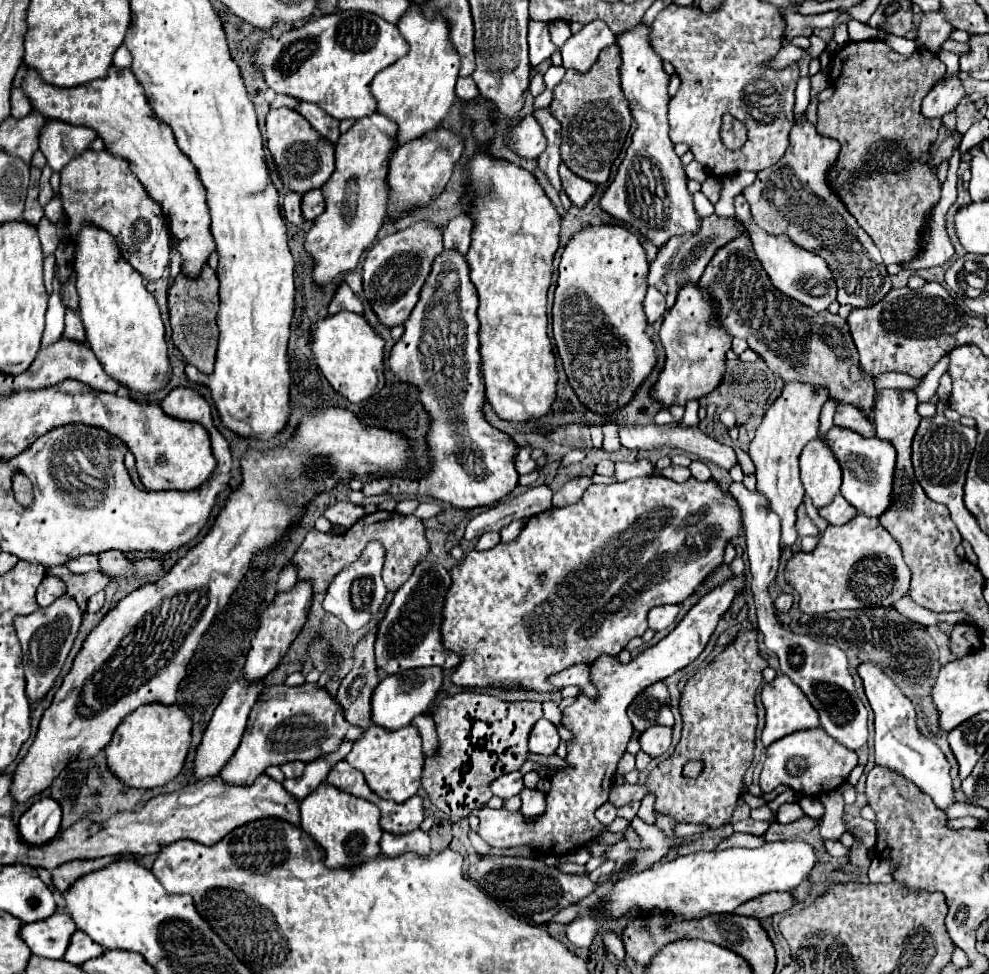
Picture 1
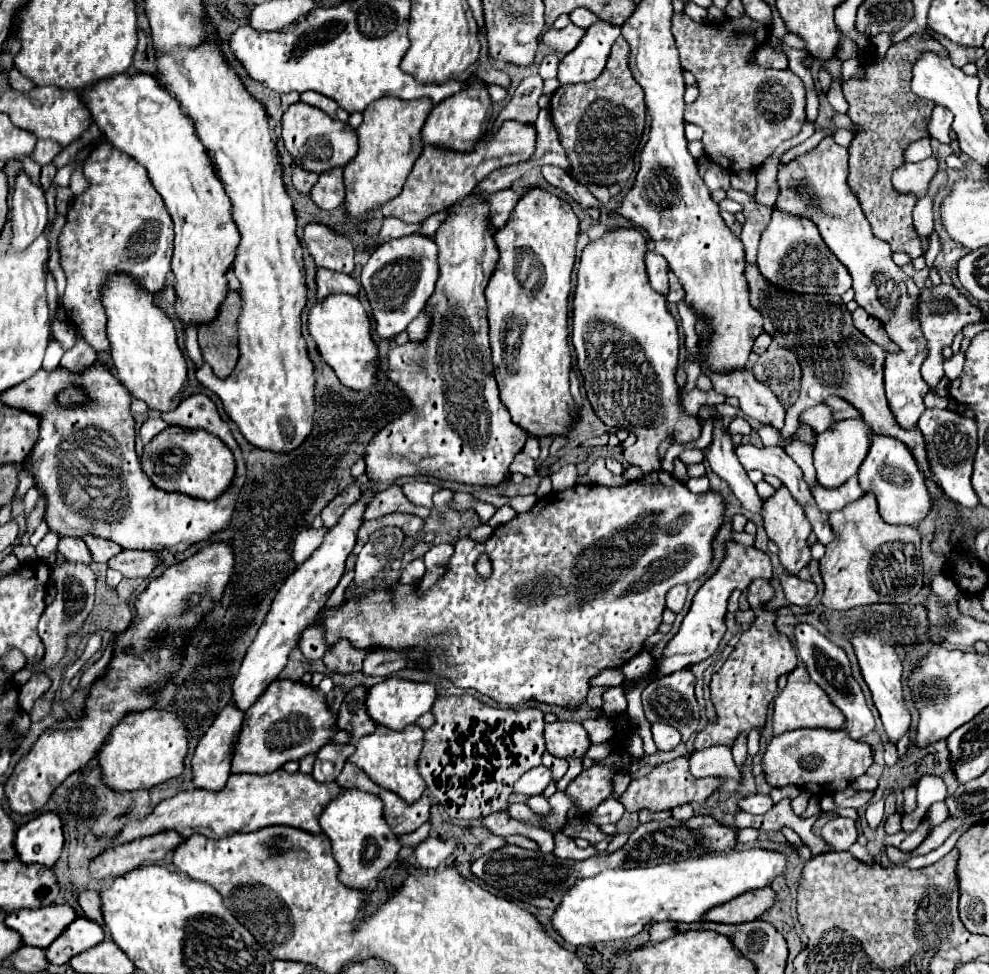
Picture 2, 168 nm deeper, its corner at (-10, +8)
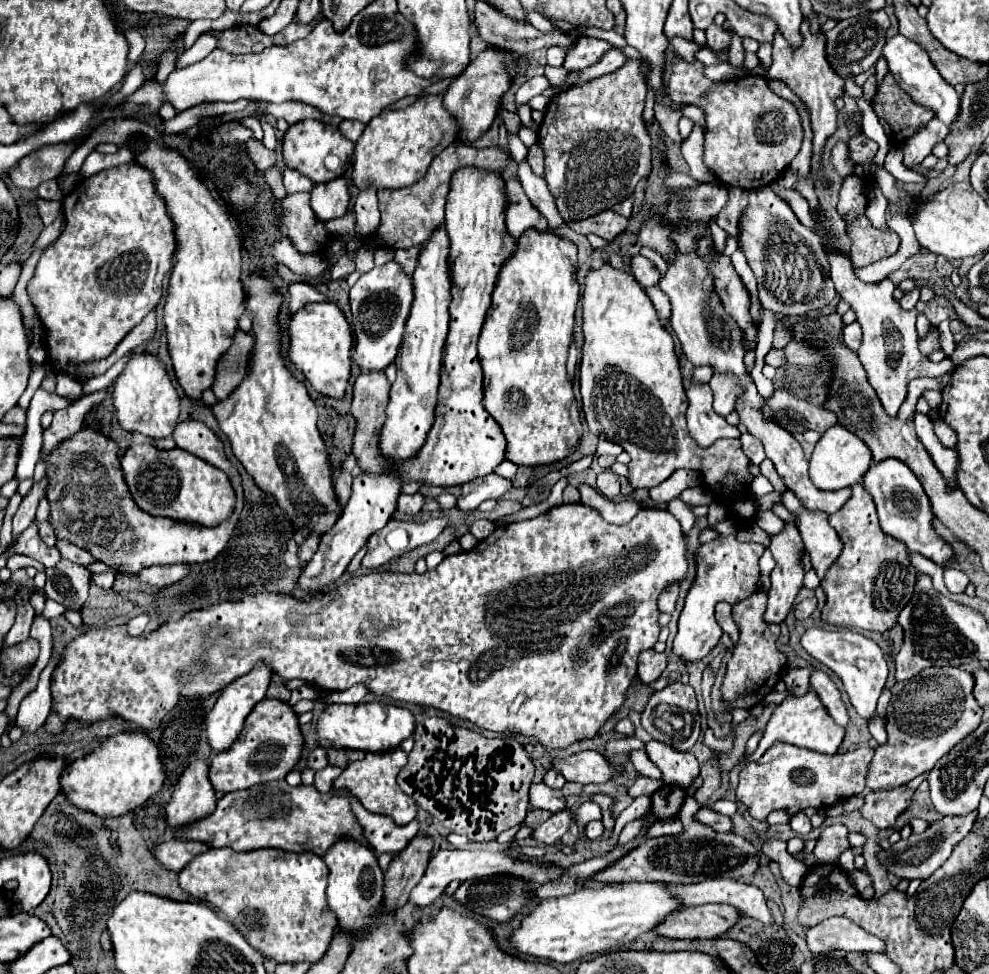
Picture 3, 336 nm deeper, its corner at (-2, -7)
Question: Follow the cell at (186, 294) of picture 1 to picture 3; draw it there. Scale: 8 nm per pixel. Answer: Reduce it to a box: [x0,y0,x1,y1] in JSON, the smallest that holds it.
[211,329,253,399]

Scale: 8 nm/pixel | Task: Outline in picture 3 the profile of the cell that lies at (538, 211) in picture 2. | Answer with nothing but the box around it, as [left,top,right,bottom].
[479,229,583,465]

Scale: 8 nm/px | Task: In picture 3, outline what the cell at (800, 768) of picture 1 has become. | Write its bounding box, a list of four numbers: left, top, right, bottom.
[737,743,871,821]

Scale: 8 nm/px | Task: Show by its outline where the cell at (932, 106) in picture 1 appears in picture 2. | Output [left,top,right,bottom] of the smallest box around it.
[929,106,953,144]

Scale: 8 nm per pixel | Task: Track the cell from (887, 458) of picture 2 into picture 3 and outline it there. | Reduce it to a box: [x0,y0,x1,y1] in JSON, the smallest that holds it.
[861,459,953,565]

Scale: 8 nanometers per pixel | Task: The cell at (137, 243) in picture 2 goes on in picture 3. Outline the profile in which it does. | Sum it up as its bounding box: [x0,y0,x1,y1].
[27,163,175,381]

